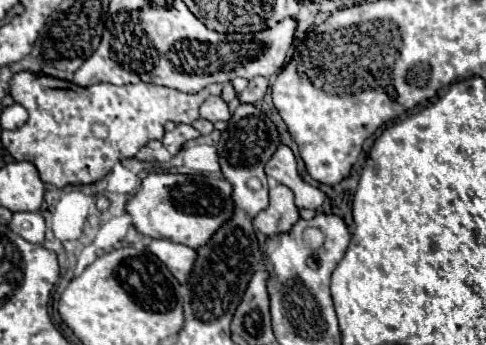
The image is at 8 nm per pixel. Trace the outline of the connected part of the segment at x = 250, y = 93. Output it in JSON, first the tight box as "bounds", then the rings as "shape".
{"bounds":[238,77,268,103],"shape":[[[254,77],[254,79],[250,79],[248,87],[238,95],[238,99],[240,99],[242,103],[262,101],[266,89],[268,89],[268,79],[266,79],[266,77]]]}

